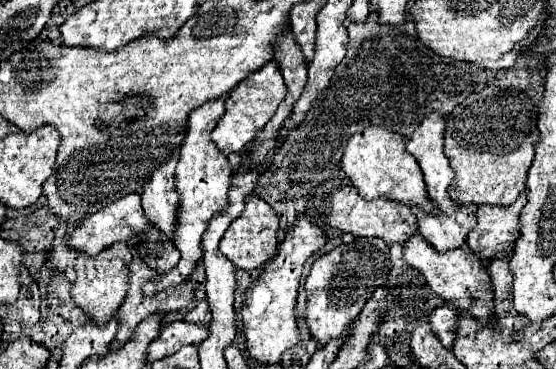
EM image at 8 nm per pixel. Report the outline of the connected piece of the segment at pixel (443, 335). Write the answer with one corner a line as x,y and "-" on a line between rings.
441,305
429,313
429,325
437,335
437,339
441,341
441,345
447,349
451,349
455,341
455,329
457,329
455,317
457,317
457,311
449,309
447,305

